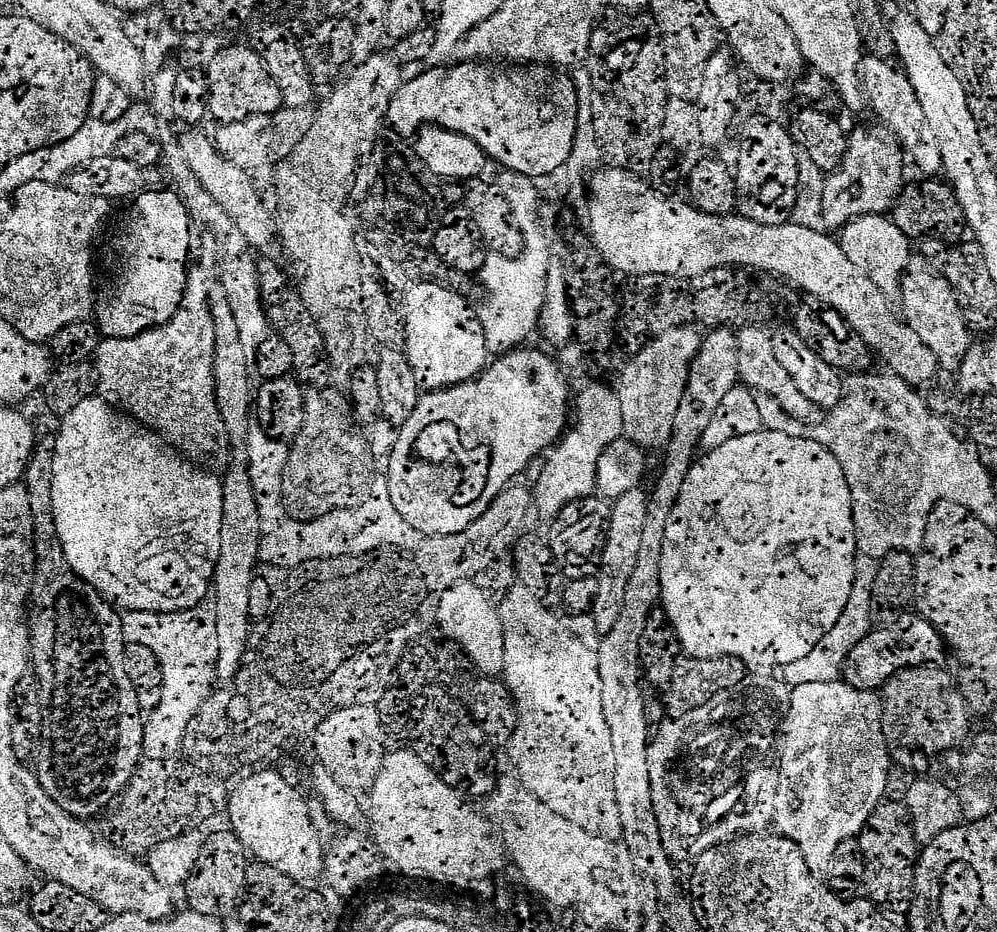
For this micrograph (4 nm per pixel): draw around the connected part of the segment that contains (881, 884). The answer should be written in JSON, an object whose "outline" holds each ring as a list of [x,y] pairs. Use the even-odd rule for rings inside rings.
{"outline":[[[893,798],[881,801],[860,832],[858,845],[864,858],[860,877],[866,881],[864,890],[856,890],[863,900],[877,906],[902,904],[915,897],[916,865],[919,863],[920,845],[915,838],[914,820],[903,802]]]}

